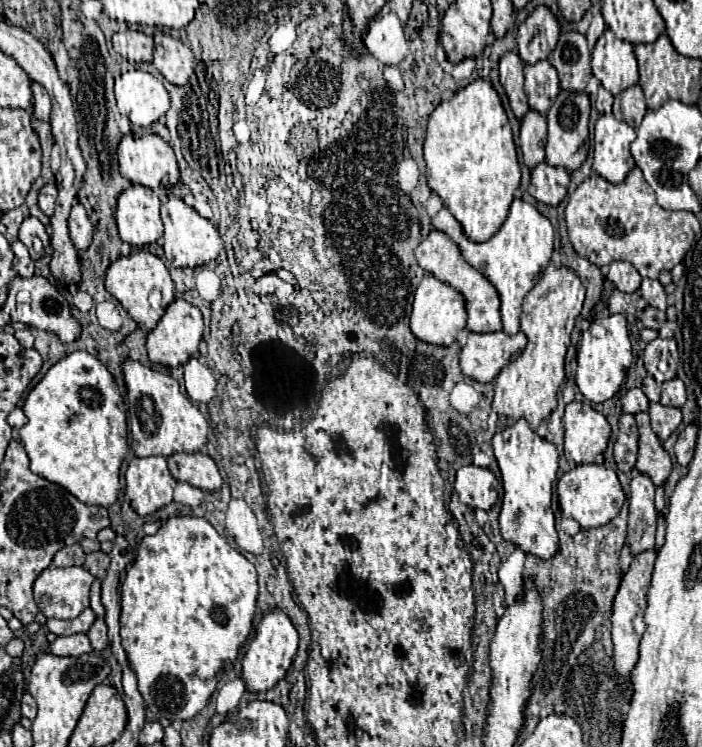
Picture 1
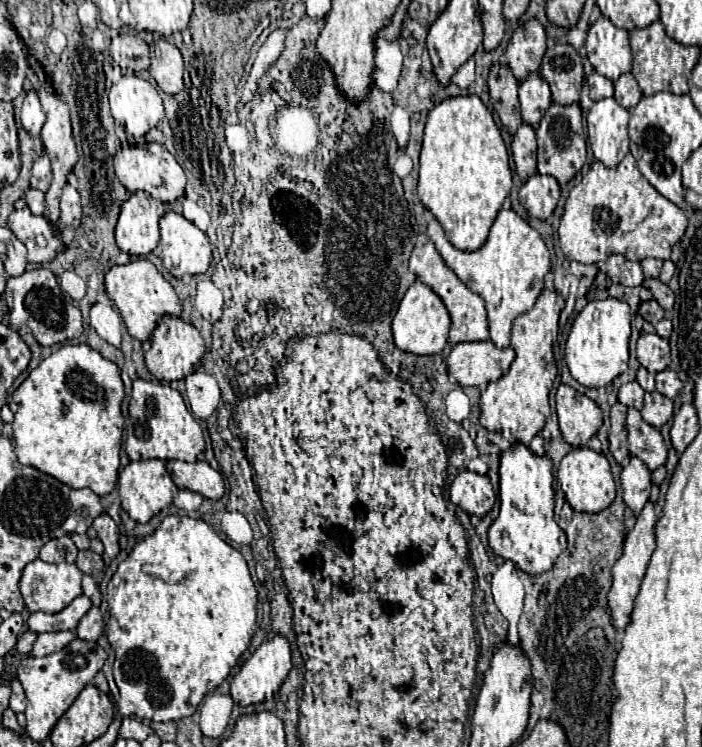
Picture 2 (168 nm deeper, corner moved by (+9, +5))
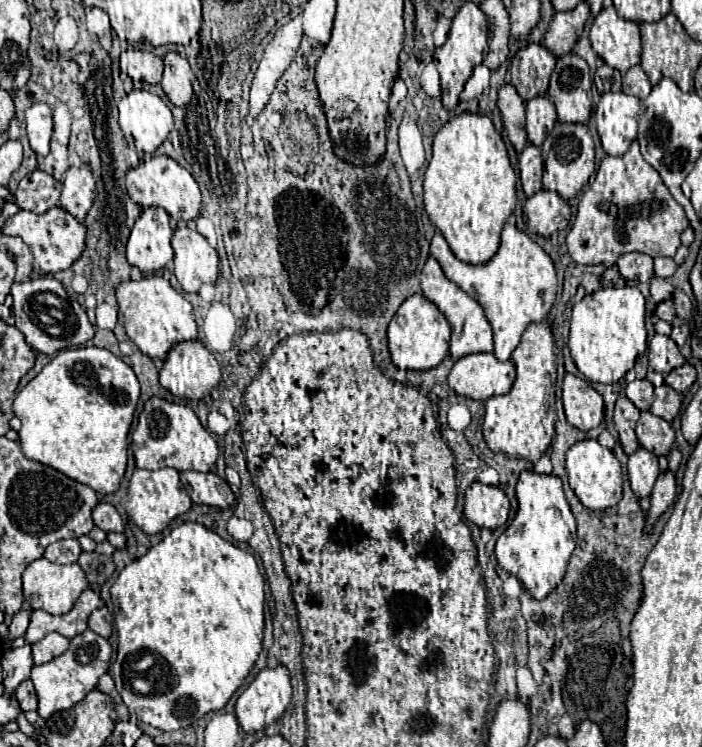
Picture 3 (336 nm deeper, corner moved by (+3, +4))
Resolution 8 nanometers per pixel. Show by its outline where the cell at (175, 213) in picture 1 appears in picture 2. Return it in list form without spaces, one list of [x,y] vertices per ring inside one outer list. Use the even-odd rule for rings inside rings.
[[[167,212],[161,220],[161,244],[159,244],[159,256],[163,260],[163,268],[175,276],[175,278],[183,278],[183,276],[197,276],[197,274],[205,274],[209,264],[211,264],[211,246],[209,246],[209,238],[205,232],[201,232],[195,224],[191,224],[187,218],[183,218],[181,214],[175,212]]]

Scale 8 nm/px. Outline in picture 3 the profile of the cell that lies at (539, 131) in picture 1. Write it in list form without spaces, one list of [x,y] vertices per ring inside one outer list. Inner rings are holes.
[[[527,143],[527,147],[519,153],[519,173],[521,173],[521,185],[527,197],[537,193],[541,189],[541,173],[543,173],[543,157],[541,149],[533,143]]]

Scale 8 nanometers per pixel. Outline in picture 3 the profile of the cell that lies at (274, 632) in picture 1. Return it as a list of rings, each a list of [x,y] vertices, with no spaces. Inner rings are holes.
[[[285,665],[265,667],[257,673],[251,685],[239,695],[235,715],[239,725],[247,731],[265,729],[279,719],[291,701],[291,673]]]

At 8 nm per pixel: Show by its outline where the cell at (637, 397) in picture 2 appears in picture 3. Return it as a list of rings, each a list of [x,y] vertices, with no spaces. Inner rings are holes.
[[[635,379],[625,387],[625,395],[637,409],[645,411],[651,407],[653,401],[653,385],[647,379]]]

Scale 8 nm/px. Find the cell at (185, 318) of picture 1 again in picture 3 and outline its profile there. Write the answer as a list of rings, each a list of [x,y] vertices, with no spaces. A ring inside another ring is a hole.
[[[181,341],[177,345],[171,347],[171,351],[167,353],[163,367],[159,371],[159,381],[165,389],[169,389],[175,397],[185,397],[185,399],[203,399],[207,397],[221,381],[221,371],[219,371],[219,363],[215,359],[215,355],[199,341]]]

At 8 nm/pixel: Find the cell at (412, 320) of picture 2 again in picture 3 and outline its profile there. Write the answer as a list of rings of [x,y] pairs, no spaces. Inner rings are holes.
[[[415,293],[409,299],[405,299],[405,303],[391,319],[387,329],[387,339],[389,339],[391,359],[399,369],[423,371],[439,365],[447,357],[451,327],[435,303],[425,299],[421,293]]]

